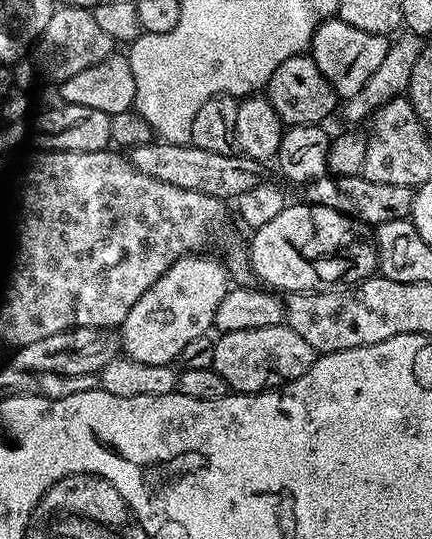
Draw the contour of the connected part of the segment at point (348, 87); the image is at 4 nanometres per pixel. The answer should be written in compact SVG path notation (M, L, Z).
M328 19L317 27L311 40L309 56L321 67L321 75L329 79L336 98L350 99L359 95L370 77L384 62L389 41L384 34L361 31L338 19Z

